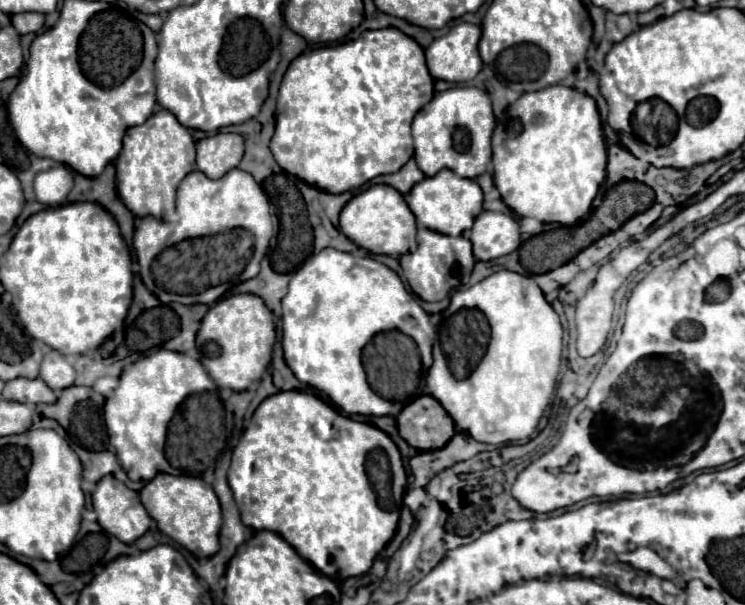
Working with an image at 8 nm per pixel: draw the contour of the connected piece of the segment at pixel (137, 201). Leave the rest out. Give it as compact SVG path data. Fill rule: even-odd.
M159 111L155 115L151 115L143 125L131 127L125 133L123 139L123 149L115 161L115 169L117 169L117 193L119 199L125 203L125 207L137 215L137 217L155 217L159 221L171 221L175 215L175 191L177 185L181 183L181 179L191 173L195 169L195 143L193 137L189 135L189 131L177 121L177 117L169 111Z

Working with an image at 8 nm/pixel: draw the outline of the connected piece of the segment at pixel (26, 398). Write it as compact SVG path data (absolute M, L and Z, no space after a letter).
M13 379L5 383L3 397L19 403L55 403L55 393L41 379Z

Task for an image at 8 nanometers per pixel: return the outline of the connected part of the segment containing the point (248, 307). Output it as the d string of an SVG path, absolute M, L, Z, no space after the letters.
M233 295L233 297L225 297L221 301L217 301L205 315L205 325L201 321L201 327L197 331L197 349L201 355L201 363L207 369L207 373L211 375L211 379L225 389L233 389L233 391L245 391L249 389L255 381L261 379L261 375L265 373L267 365L271 363L271 351L273 351L273 343L275 343L275 325L273 325L273 313L265 307L263 299L259 299L257 295Z

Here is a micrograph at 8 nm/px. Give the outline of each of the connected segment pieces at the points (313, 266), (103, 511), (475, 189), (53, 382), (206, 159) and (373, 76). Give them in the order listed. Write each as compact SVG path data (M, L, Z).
M323 249L319 255L307 258L291 275L289 293L283 299L283 357L293 375L319 391L323 391L336 407L341 407L349 415L389 415L397 417L403 405L395 401L385 401L367 387L367 376L362 364L364 346L380 331L399 331L409 335L419 349L424 370L433 363L433 341L438 335L437 326L430 321L431 315L423 310L419 300L405 289L403 281L387 265L353 253L343 253L337 249Z
M105 475L93 493L93 511L103 531L123 543L137 541L151 525L151 517L139 503L137 491L125 487L113 475Z
M439 171L435 177L425 177L407 195L407 205L411 207L417 223L425 229L443 235L461 235L471 229L475 217L483 211L483 191L473 179L463 179L453 171Z
M51 351L45 355L41 363L41 373L39 377L53 389L61 391L73 385L75 381L75 369L67 363L67 359L59 351Z
M237 133L205 137L197 143L197 169L209 179L219 179L239 165L243 151L243 137Z
M393 27L363 31L355 41L313 49L291 61L277 97L277 127L271 153L283 171L327 193L357 189L377 175L399 171L413 157L411 121L431 99L433 79L419 43Z

